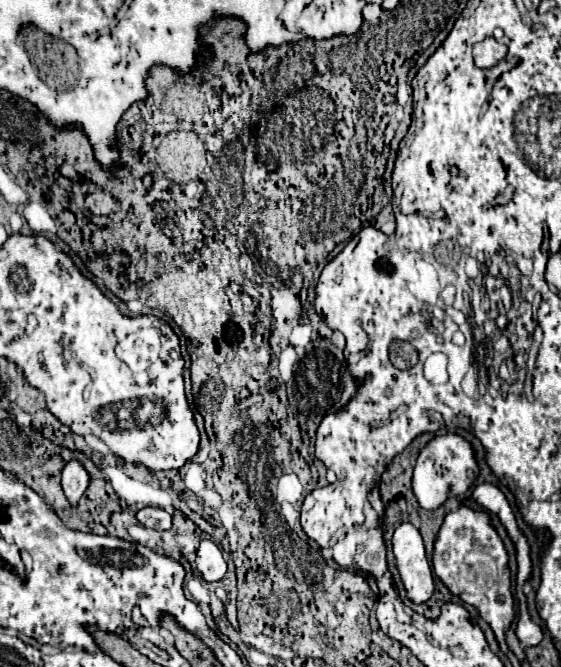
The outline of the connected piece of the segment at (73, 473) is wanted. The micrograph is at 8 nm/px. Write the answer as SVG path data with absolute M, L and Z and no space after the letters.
M70 460L62 470L62 488L72 508L76 507L80 496L88 488L88 472L76 460Z

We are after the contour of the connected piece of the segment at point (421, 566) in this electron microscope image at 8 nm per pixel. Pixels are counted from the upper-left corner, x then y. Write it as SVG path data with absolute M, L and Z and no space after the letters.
M400 524L392 534L392 552L406 596L414 604L426 602L434 594L434 576L420 532L412 524Z

